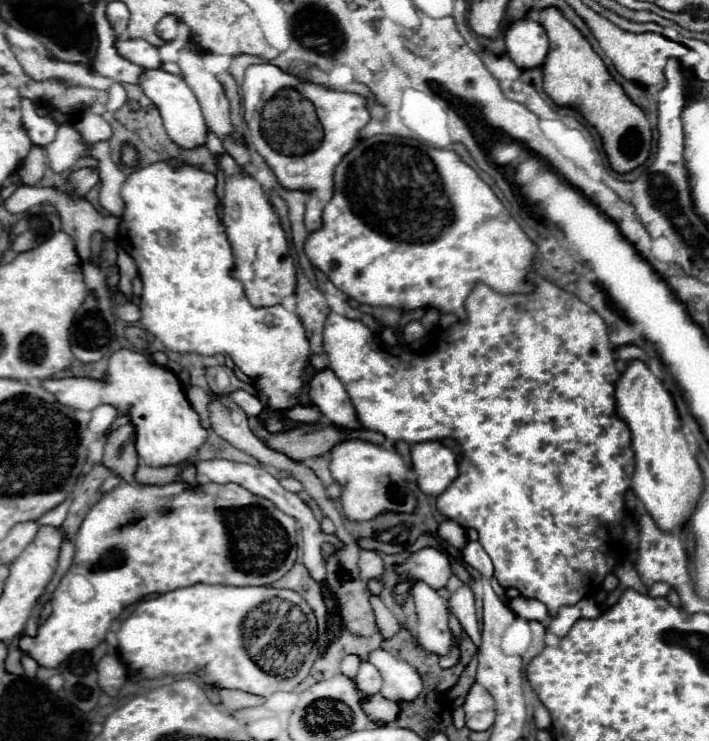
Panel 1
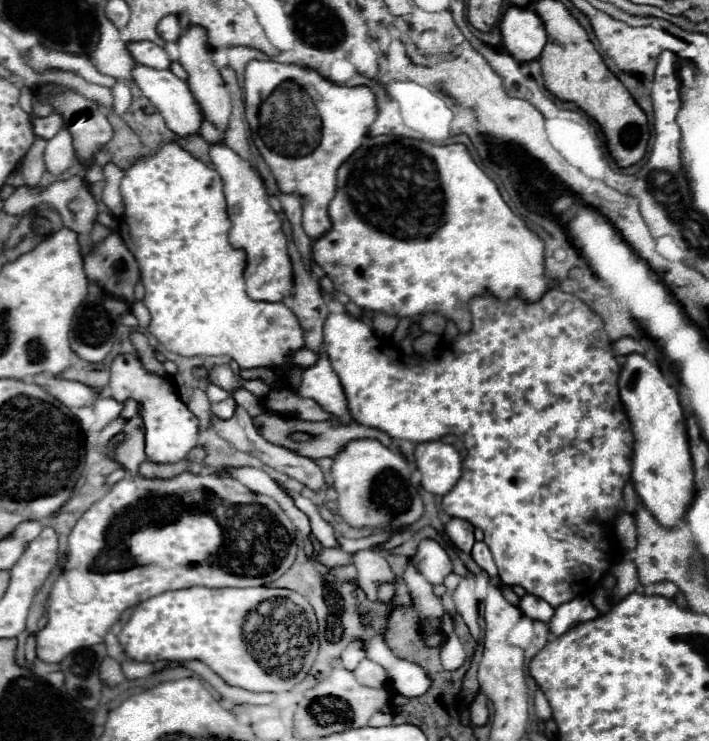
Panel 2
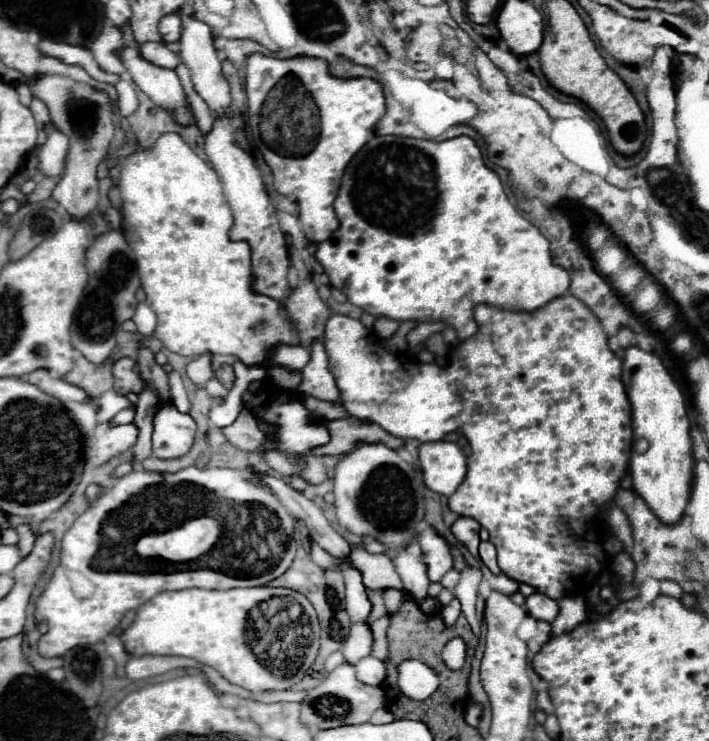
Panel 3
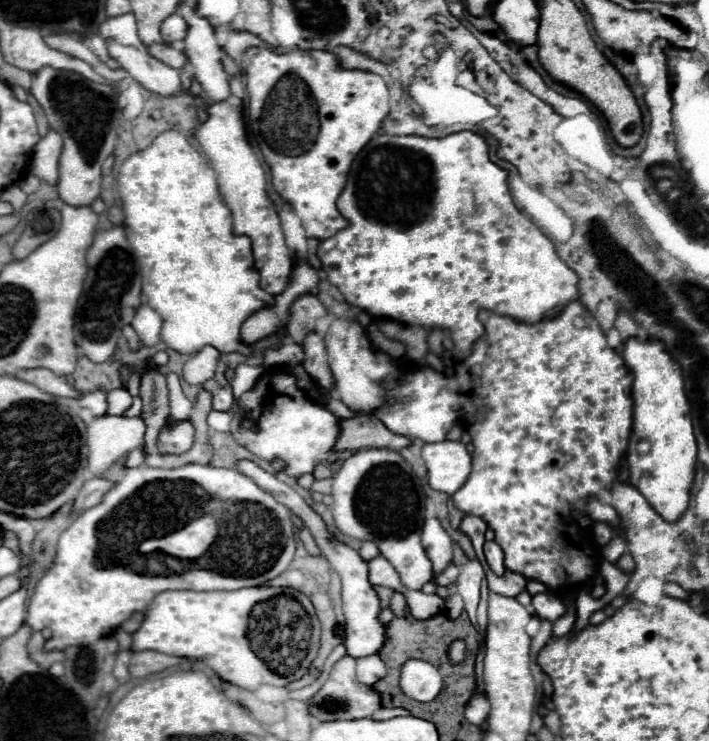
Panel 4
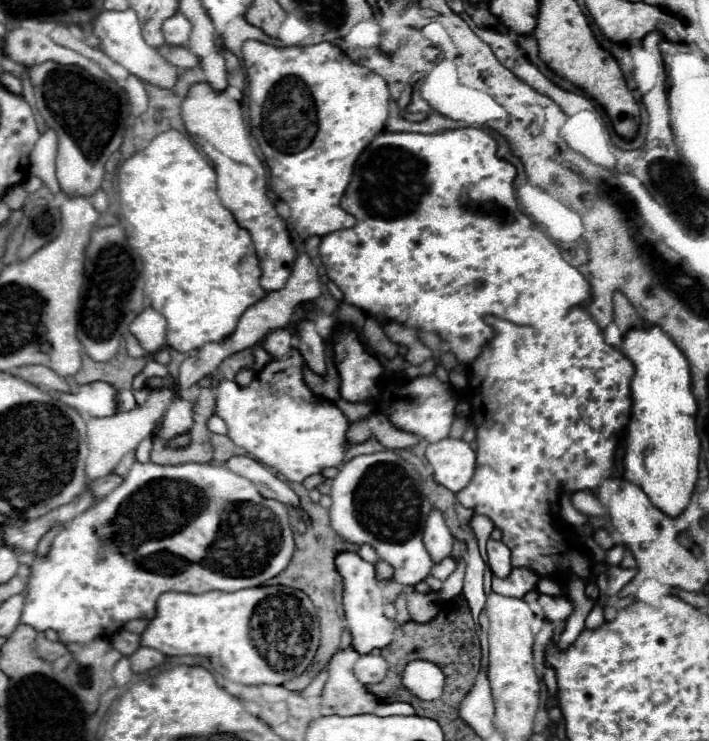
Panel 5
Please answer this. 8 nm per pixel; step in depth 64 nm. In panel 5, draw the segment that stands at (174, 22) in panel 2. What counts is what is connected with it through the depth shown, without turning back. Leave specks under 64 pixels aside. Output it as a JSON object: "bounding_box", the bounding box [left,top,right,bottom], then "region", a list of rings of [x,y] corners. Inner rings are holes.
{"bounding_box":[162,12,190,46],"region":[[[178,12],[174,14],[172,18],[168,18],[162,26],[162,32],[164,32],[164,38],[166,38],[166,44],[172,44],[172,46],[186,46],[188,44],[188,38],[190,38],[190,22]]]}

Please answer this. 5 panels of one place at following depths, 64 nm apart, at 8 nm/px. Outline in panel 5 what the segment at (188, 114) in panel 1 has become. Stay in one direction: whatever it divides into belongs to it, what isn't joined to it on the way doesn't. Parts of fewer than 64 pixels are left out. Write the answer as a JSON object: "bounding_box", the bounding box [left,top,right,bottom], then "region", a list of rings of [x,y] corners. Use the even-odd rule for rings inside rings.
{"bounding_box":[90,10,178,88],"region":[[[102,10],[90,22],[90,28],[100,40],[100,50],[104,50],[114,62],[124,66],[130,74],[134,74],[140,80],[146,80],[150,84],[156,84],[160,88],[172,88],[176,84],[178,70],[174,66],[170,66],[166,60],[162,60],[162,56],[158,54],[156,48],[152,48],[144,42],[142,32],[140,32],[140,22],[138,22],[138,16],[134,10],[122,10],[122,12]]]}

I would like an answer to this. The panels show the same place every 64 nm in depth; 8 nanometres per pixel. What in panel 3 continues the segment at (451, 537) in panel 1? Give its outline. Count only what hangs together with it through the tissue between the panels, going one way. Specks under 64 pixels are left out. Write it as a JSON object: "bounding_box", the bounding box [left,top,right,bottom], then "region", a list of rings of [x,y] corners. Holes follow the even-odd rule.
{"bounding_box":[452,518,480,558],"region":[[[458,518],[452,526],[454,536],[466,544],[466,548],[478,558],[478,544],[480,544],[480,524],[474,518]]]}

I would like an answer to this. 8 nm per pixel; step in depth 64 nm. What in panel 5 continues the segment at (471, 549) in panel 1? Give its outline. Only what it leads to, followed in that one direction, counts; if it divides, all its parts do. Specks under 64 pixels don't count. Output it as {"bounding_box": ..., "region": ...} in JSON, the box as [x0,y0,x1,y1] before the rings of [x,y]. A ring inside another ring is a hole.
{"bounding_box":[488,540,512,578],"region":[[[488,540],[488,564],[498,578],[506,578],[512,572],[510,548],[500,540]]]}

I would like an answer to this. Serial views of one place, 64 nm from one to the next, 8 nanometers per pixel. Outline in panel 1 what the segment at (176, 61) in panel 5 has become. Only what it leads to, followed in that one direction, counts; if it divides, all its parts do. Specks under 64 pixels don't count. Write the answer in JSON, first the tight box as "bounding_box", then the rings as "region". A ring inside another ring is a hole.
{"bounding_box":[116,40,162,68],"region":[[[118,40],[116,48],[124,58],[128,58],[130,62],[134,62],[142,68],[160,68],[162,66],[158,48],[148,44],[146,40]]]}

